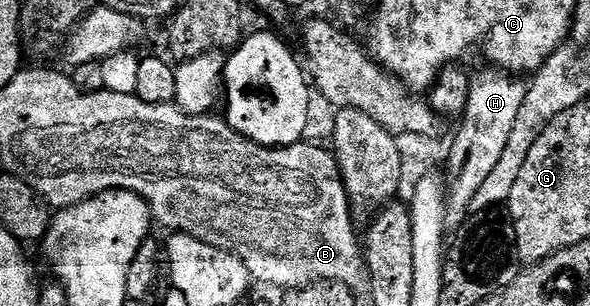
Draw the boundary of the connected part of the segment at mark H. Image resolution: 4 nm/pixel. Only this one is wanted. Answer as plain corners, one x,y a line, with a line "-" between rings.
504,70
496,71
481,72
472,77
465,114
459,120
461,129
456,129
454,146
447,153
449,176
447,175
445,223
449,226
466,223
472,199
499,164
507,148
507,141
511,138
511,126
515,126
515,118
519,118
519,110
523,107
526,81
523,82
521,80
524,79

